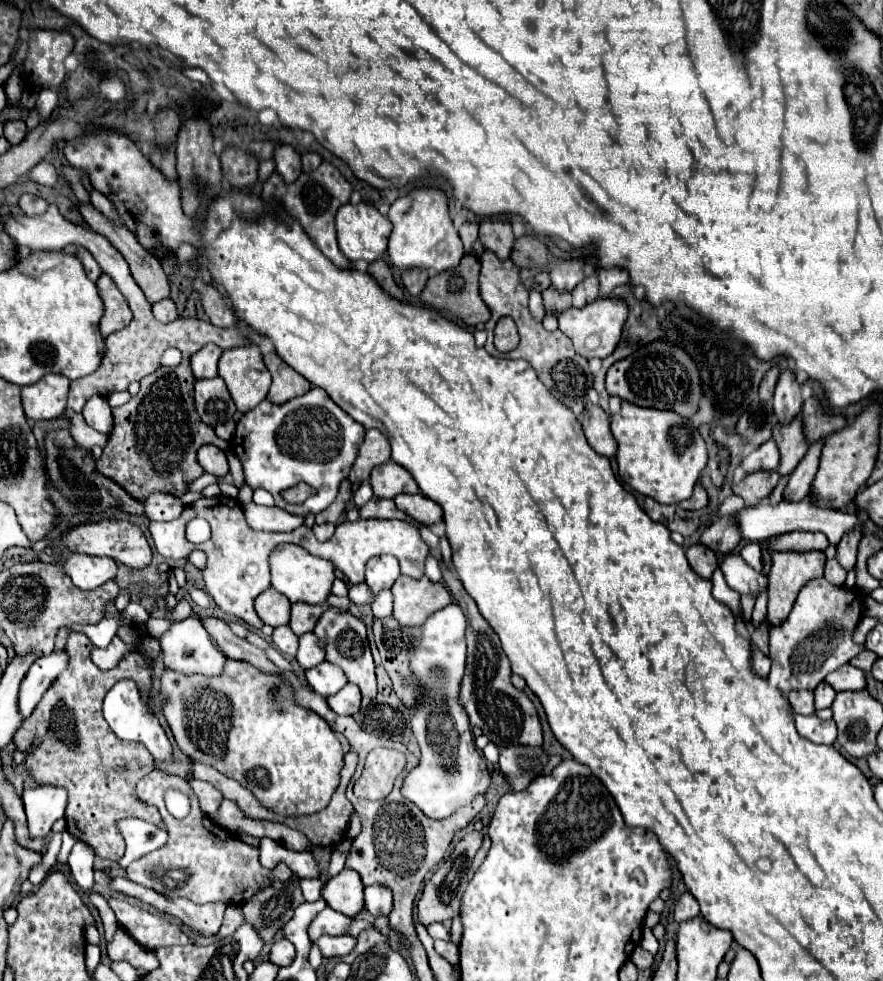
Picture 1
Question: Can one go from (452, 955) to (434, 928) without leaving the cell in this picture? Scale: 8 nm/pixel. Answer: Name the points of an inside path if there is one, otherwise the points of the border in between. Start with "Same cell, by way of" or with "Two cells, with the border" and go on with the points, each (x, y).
Two cells, with the border (434, 940), (444, 940), (445, 942), (451, 942)

